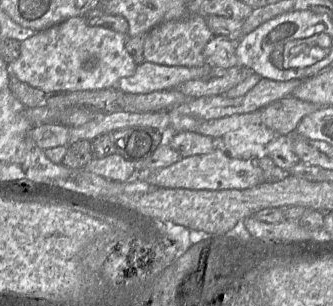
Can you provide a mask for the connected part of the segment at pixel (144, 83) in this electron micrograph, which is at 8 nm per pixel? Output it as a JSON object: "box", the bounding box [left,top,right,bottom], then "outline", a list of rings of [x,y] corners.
{"box":[116,62,209,94],"outline":[[[151,62],[137,65],[135,73],[121,78],[116,88],[123,93],[148,94],[154,91],[176,89],[182,83],[209,73],[207,64],[201,67],[166,66]]]}

